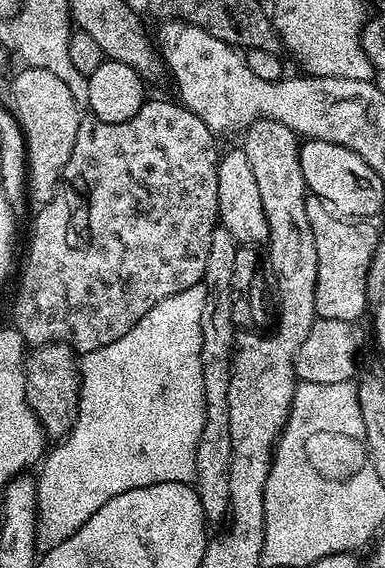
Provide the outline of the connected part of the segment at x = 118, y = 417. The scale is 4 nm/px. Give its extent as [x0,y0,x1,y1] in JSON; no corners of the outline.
[35,284,209,552]

